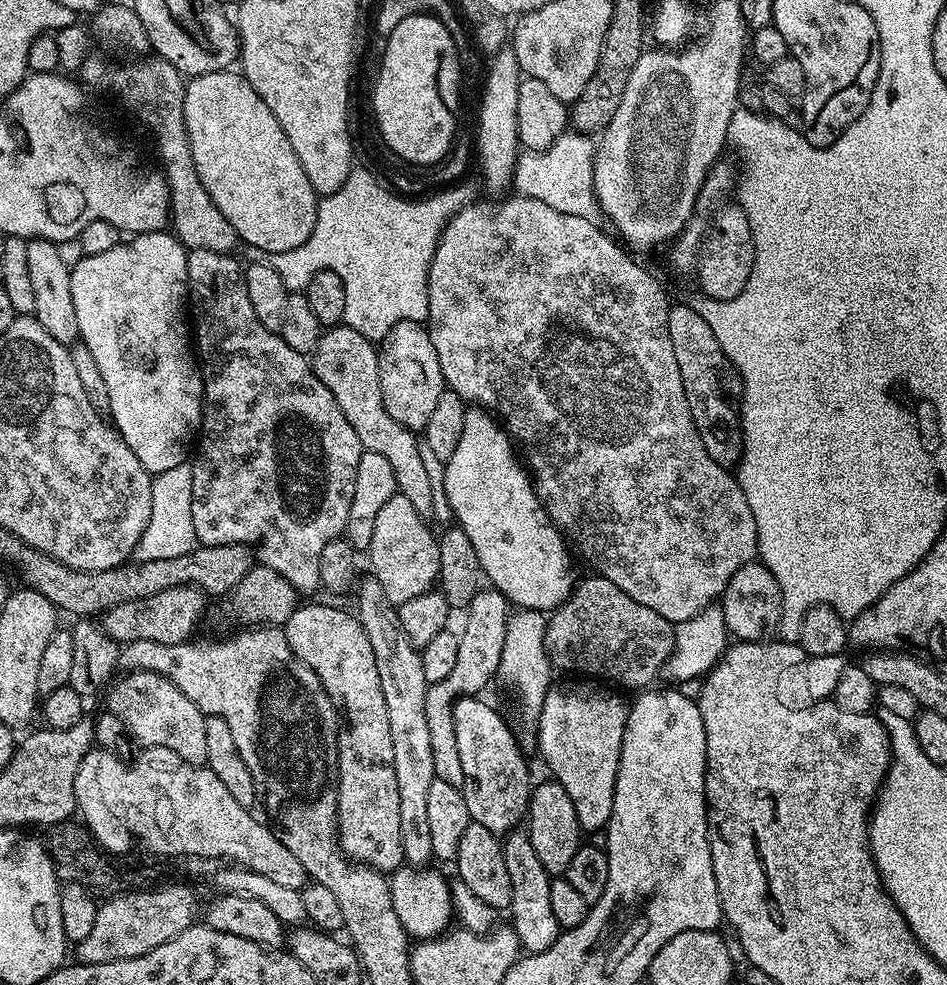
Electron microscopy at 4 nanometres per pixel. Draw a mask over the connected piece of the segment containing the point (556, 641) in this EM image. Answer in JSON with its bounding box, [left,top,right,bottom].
[546,574,676,690]

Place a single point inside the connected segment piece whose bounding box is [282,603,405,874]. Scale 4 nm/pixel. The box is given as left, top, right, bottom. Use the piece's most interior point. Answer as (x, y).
(332, 642)

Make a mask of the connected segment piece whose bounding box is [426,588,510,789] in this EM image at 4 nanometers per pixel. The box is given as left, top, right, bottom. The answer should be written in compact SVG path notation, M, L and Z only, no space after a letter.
M482 588L463 613L464 629L458 632L458 658L453 672L442 678L442 682L429 684L426 690L426 726L430 730L430 751L434 754L436 779L450 782L450 786L458 789L464 787L464 775L458 755L458 738L454 734L454 706L459 697L483 693L480 691L492 679L497 679L509 615L510 605L502 593L493 588Z

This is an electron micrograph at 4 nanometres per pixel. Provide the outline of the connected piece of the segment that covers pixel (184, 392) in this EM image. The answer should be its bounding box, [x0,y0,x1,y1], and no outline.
[70,231,204,473]

